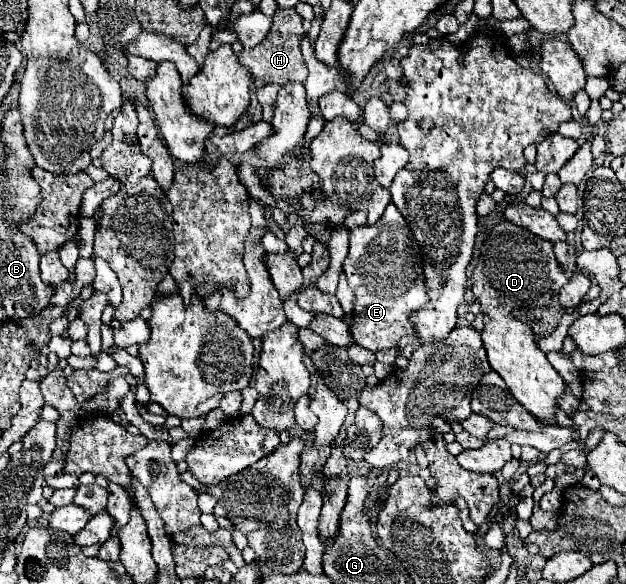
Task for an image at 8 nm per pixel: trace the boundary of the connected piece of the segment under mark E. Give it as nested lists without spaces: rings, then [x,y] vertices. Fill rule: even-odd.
[[[389,204],[373,226],[359,226],[349,232],[349,254],[345,258],[345,274],[355,292],[355,312],[351,334],[355,344],[377,352],[393,348],[401,336],[413,334],[411,314],[429,302],[425,290],[423,258],[419,242],[415,242],[403,214]]]

